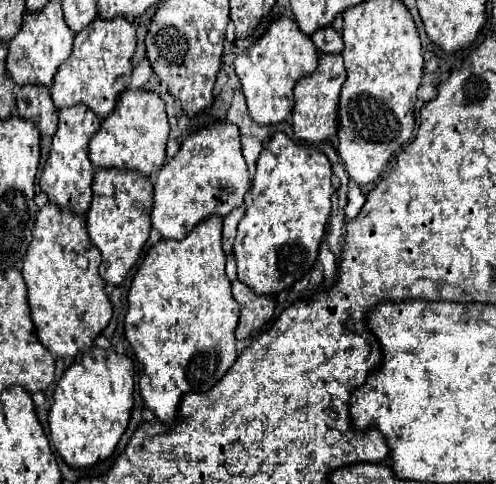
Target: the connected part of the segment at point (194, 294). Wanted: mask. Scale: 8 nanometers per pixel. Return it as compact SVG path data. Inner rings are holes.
M221 216L201 220L183 240L161 240L149 248L143 264L133 276L129 290L129 310L125 316L125 336L133 346L139 364L139 390L145 406L163 422L171 424L179 402L189 392L211 390L237 358L235 326L239 304L231 296L231 282L225 276L225 254L221 248Z

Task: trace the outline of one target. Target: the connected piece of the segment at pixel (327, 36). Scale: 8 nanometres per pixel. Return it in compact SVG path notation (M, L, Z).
M331 26L319 28L319 32L313 32L311 40L313 40L313 44L317 46L317 50L321 54L339 54L343 50L341 34L335 32Z

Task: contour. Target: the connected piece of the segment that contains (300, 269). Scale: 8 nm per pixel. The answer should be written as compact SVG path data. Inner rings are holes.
M277 132L265 144L257 160L257 172L251 186L253 204L247 208L245 218L239 222L239 230L233 246L233 254L237 258L237 274L243 284L253 288L257 294L277 294L293 286L307 272L311 272L331 212L331 194L335 192L331 184L331 176L333 176L331 164L323 152L295 144L283 132Z

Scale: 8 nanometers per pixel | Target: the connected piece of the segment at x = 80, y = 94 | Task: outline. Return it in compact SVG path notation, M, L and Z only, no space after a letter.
M95 18L87 28L75 34L71 56L59 66L51 98L55 108L67 108L71 104L89 106L99 118L105 118L117 102L117 96L129 86L131 58L135 54L135 28L129 20L99 20Z

